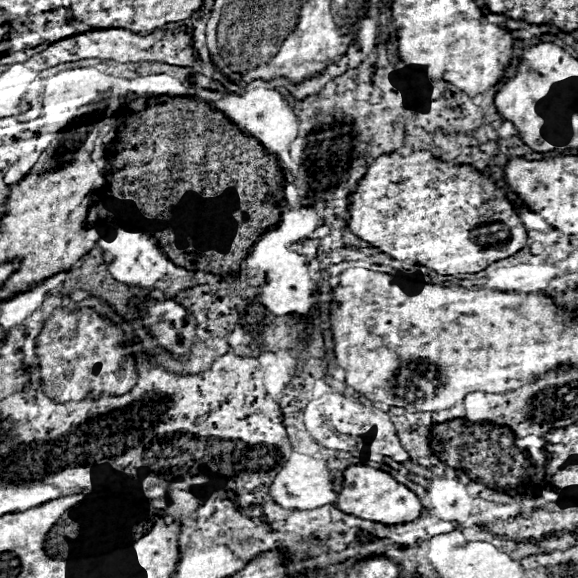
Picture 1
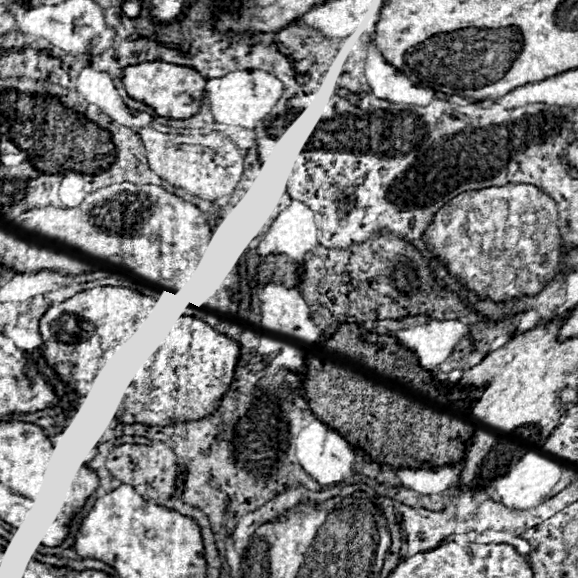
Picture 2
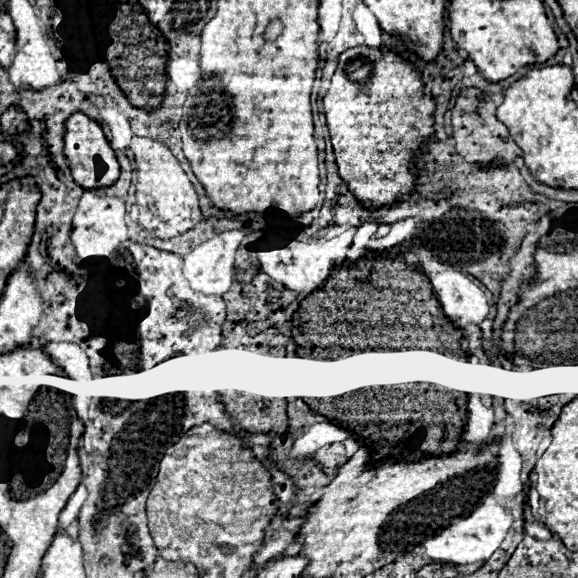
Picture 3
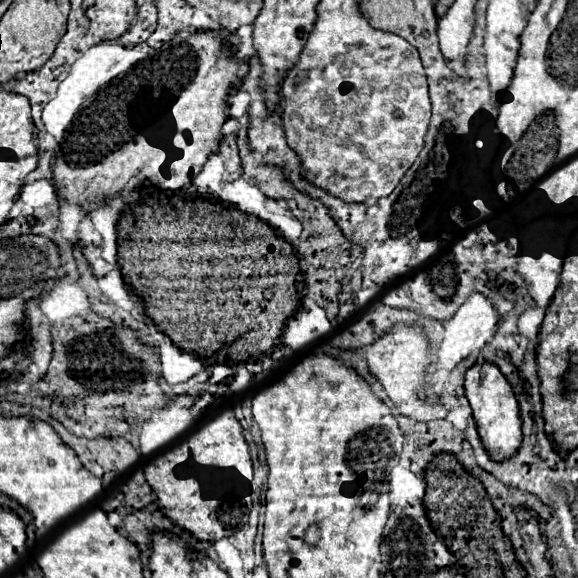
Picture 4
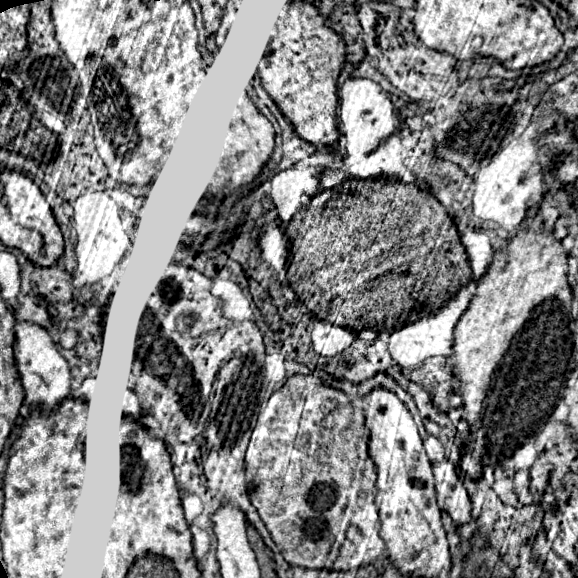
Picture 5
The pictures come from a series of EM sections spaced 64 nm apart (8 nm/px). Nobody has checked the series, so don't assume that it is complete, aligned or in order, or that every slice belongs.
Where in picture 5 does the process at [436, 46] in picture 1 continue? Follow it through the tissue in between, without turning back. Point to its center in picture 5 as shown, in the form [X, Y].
[459, 15]

